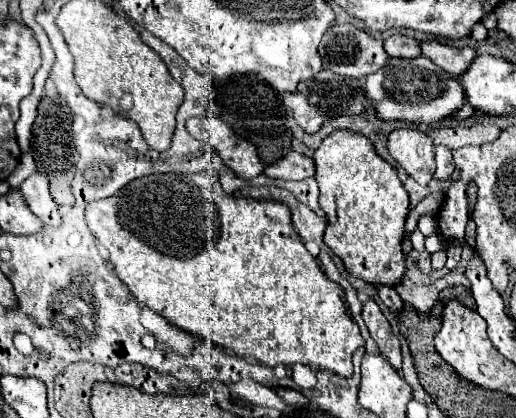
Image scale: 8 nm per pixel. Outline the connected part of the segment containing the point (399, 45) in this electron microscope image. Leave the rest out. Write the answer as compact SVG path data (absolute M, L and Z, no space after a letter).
M394 34L384 42L386 52L392 58L416 58L420 56L420 40L406 36L406 34Z

